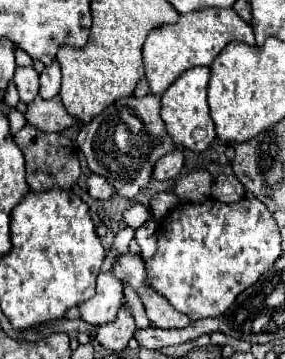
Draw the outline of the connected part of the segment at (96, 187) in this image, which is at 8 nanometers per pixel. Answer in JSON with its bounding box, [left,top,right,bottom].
[88,174,114,200]

